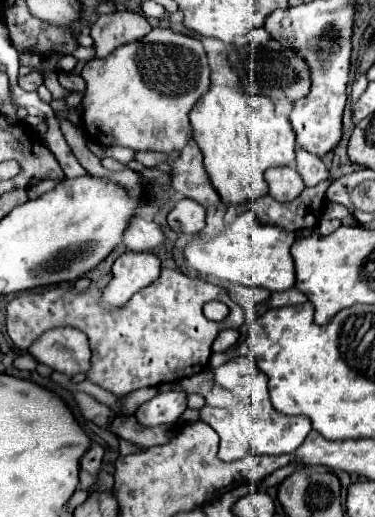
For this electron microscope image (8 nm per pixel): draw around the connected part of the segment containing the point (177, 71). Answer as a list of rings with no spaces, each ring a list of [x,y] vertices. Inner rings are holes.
[[[154,27],[140,41],[126,43],[108,57],[92,59],[84,67],[82,77],[86,81],[82,127],[88,141],[102,147],[130,147],[134,151],[180,151],[192,139],[188,113],[210,87],[210,67],[202,41],[162,27]]]

